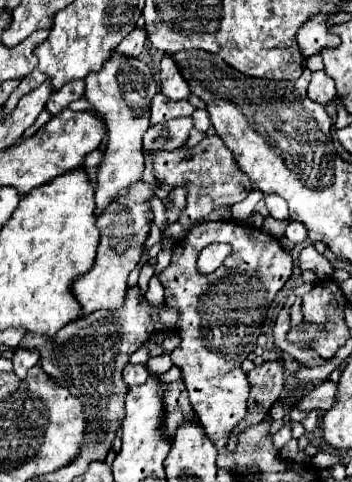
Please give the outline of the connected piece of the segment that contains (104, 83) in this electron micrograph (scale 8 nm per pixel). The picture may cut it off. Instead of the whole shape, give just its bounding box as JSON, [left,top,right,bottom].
[85,50,157,212]

